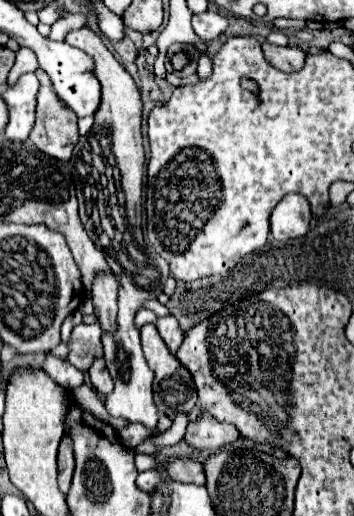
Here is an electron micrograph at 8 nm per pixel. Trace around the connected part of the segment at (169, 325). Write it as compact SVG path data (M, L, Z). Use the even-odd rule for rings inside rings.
M172 314L170 316L164 316L164 318L158 318L156 320L156 328L158 328L162 340L166 342L166 346L176 354L176 350L180 348L182 340L184 340L184 332L180 330L178 320Z

